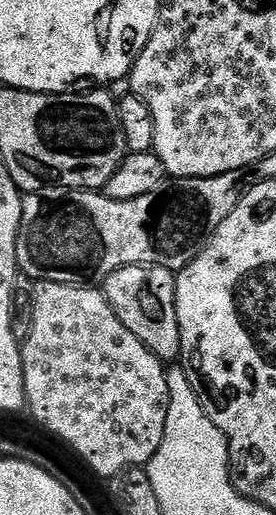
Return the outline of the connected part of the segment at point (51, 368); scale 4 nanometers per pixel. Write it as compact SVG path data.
M36 281L33 288L35 294L29 297L31 326L21 341L26 408L104 479L116 477L130 465L146 466L165 439L169 383L164 362L117 319L102 288L52 281Z

